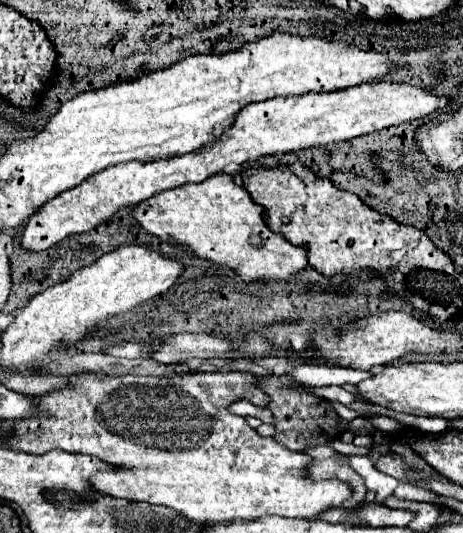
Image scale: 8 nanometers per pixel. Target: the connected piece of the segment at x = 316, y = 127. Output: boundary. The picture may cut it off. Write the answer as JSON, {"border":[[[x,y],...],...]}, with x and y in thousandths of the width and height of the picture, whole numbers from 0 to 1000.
{"border":[[[803,154],[700,176],[661,173],[652,180],[587,184],[536,195],[527,206],[514,210],[497,240],[488,240],[454,270],[410,289],[324,300],[320,308],[302,308],[298,300],[285,300],[281,308],[251,308],[246,315],[229,315],[229,323],[194,330],[194,338],[181,338],[177,345],[112,371],[95,386],[86,386],[73,405],[65,405],[48,443],[48,462],[78,473],[99,469],[151,439],[207,428],[268,386],[294,386],[341,360],[384,353],[406,341],[436,341],[462,326],[484,323],[484,315],[497,308],[553,304],[575,293],[609,296],[622,285],[644,285],[670,274],[700,278],[721,266],[756,263],[795,248],[829,244],[838,236],[916,221],[937,206],[955,203],[963,191],[963,184],[886,158]]]}

